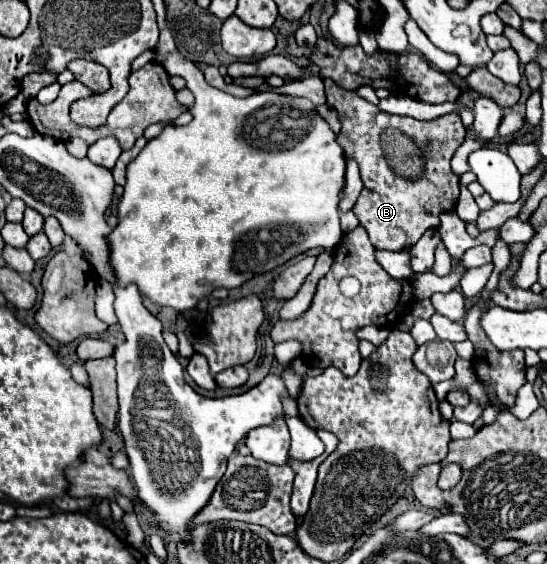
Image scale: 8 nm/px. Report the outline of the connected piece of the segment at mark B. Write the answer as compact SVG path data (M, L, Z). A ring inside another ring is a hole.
M324 78L324 84L326 84L326 104L338 112L342 122L342 132L338 134L340 136L338 142L344 148L346 158L352 156L360 166L360 178L364 182L364 188L356 200L354 214L360 220L360 224L366 228L374 248L400 252L404 244L416 244L426 230L438 230L440 214L452 212L460 196L460 176L456 176L450 168L450 160L456 148L464 142L464 126L460 116L454 112L424 122L408 116L388 114L388 126L406 132L410 138L414 138L416 144L420 144L420 148L428 148L426 146L428 142L434 146L430 168L424 168L424 176L412 182L396 176L384 158L382 142L380 142L382 128L378 124L380 110L374 104L360 98L354 90L342 90L336 82L328 78Z

